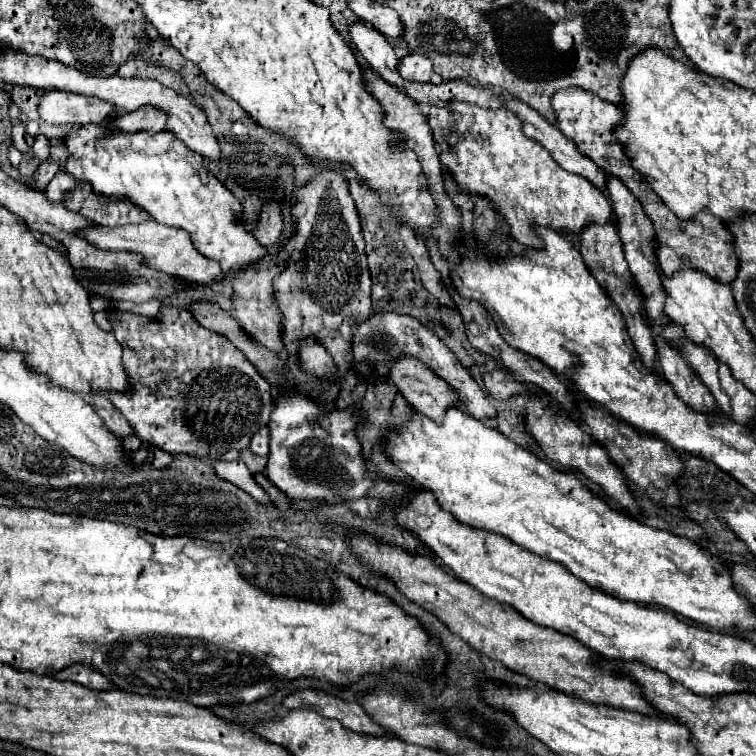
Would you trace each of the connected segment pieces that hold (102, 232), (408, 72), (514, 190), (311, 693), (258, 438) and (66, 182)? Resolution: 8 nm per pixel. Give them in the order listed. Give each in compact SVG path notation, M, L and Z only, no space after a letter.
M152 219L138 223L138 225L118 225L118 227L100 227L100 225L90 225L84 231L78 231L78 235L82 235L82 239L88 239L88 243L92 243L94 247L100 247L104 251L130 251L130 253L138 253L144 259L144 265L162 271L166 275L176 275L188 281L200 281L200 283L210 283L214 277L218 277L220 265L204 255L200 255L196 251L196 247L192 245L190 237L186 231L168 227L168 225L160 225Z
M410 53L400 59L400 75L410 81L430 81L432 61L420 53Z
M450 103L446 109L432 107L428 123L440 147L442 165L462 189L494 201L508 221L512 237L526 249L540 247L536 227L580 235L590 223L616 219L606 195L588 179L564 171L542 145L526 139L520 119L512 111L488 111L470 103Z
M304 689L304 691L288 695L282 701L282 705L288 707L288 709L294 709L294 707L314 709L322 717L338 719L344 727L348 727L352 731L362 731L362 733L368 733L368 735L384 735L386 733L378 723L374 723L366 715L366 711L356 701L344 701L344 699L328 695L324 691Z
M254 433L250 439L250 451L254 455L268 455L268 433Z
M60 171L50 183L48 183L48 187L46 187L46 199L50 201L50 203L62 203L64 201L64 195L68 193L68 191L72 191L76 187L76 179L74 177L70 177L68 173L64 173L64 171Z

